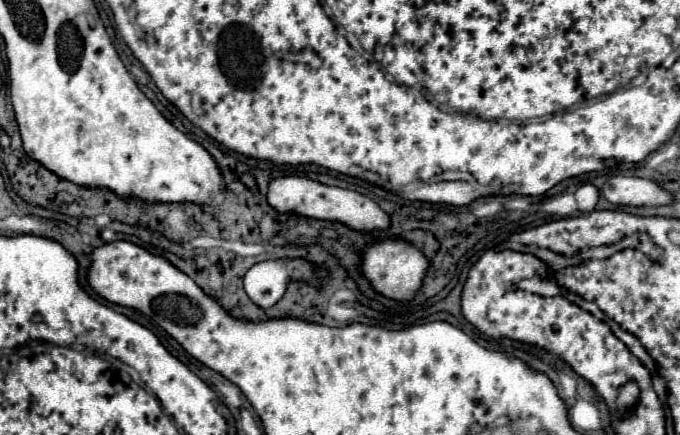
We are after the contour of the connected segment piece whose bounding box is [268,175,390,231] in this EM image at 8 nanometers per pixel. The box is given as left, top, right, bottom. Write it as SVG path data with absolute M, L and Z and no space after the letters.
M278 177L272 179L268 185L268 203L280 211L280 213L298 213L304 217L314 217L314 219L328 219L328 221L340 221L356 231L372 231L372 229L386 229L390 225L390 217L368 197L340 189L340 187L330 187L324 183L318 183L308 177Z

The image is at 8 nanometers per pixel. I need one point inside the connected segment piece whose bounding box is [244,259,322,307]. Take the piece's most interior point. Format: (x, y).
(265, 283)

